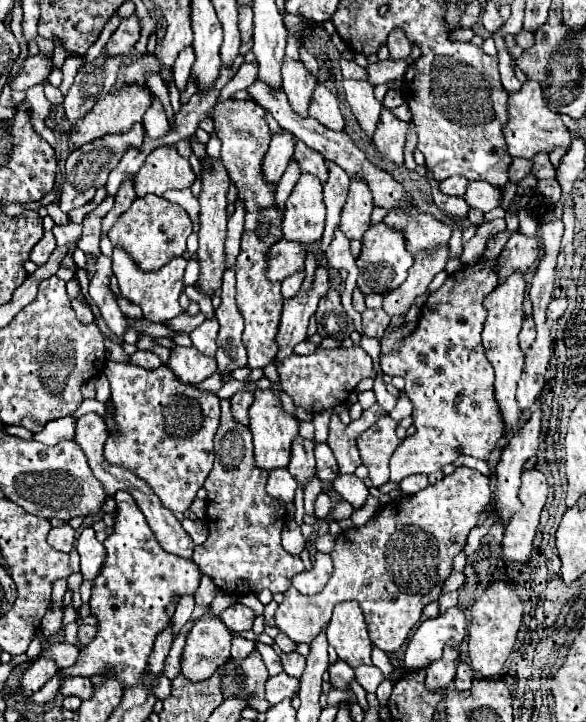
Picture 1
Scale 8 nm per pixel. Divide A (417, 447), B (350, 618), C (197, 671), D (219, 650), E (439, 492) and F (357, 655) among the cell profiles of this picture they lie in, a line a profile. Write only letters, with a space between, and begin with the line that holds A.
A
B F
C D
E

